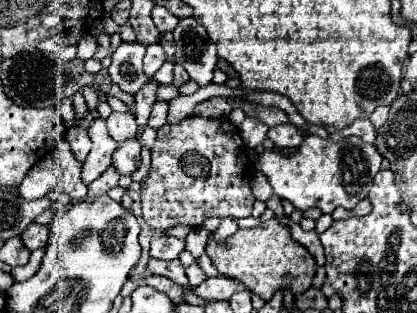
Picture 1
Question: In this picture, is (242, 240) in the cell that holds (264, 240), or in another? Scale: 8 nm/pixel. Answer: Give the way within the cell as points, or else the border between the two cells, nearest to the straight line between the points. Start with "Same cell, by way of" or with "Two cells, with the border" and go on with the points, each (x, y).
Same cell, by way of (253, 239)

